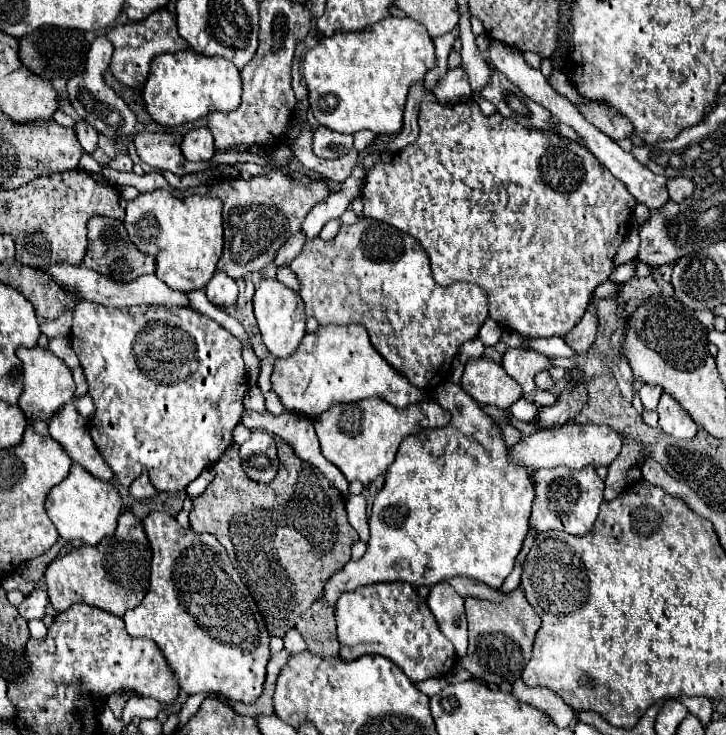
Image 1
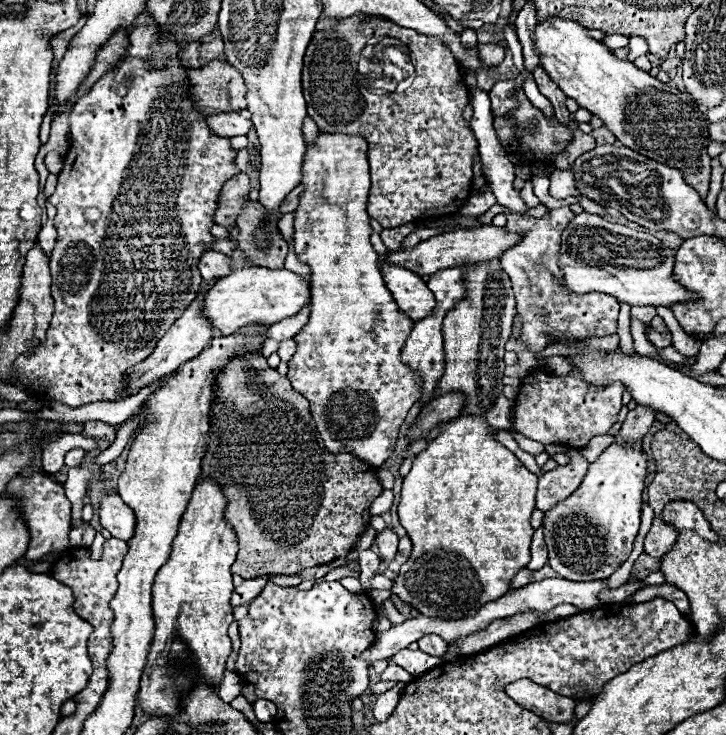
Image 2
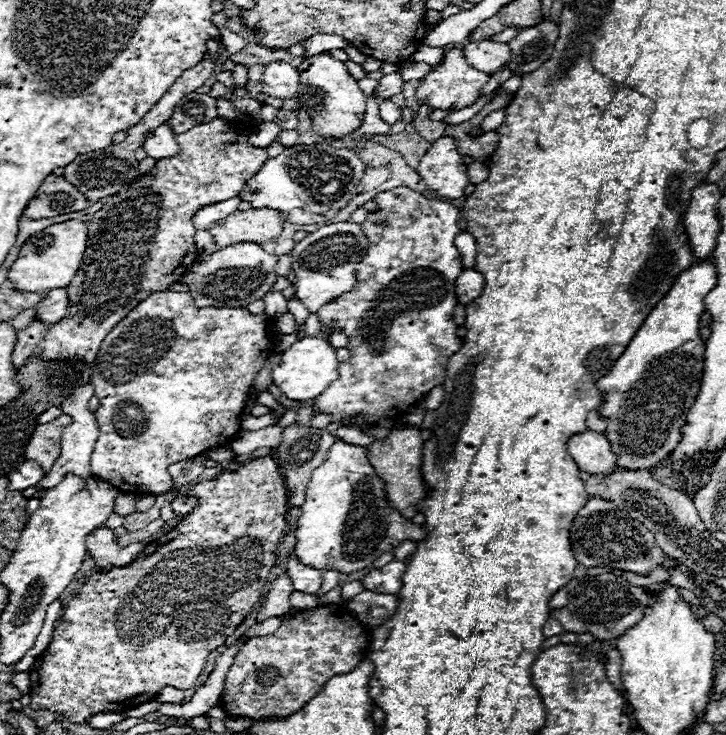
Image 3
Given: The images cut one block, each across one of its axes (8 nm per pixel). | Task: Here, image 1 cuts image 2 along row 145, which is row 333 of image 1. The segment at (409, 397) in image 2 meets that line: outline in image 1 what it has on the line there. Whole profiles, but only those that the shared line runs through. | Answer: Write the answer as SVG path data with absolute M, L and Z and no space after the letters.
M358 324L320 326L316 332L306 334L294 356L276 360L272 372L272 388L288 412L300 412L308 418L320 416L334 404L364 400L372 396L378 396L396 408L406 408L408 404L428 400L426 390L414 388L406 376L400 376L400 372L394 372L394 368L382 360L382 356L370 344L366 328Z

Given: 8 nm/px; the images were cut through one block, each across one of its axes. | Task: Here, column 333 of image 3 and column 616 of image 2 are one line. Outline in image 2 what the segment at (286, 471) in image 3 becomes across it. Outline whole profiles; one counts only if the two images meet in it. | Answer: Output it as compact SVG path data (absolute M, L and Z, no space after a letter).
M636 406L634 410L630 410L620 432L614 436L614 444L636 444L636 442L640 442L648 434L648 430L654 422L654 414L656 412L652 412L650 408L644 408L644 406Z

